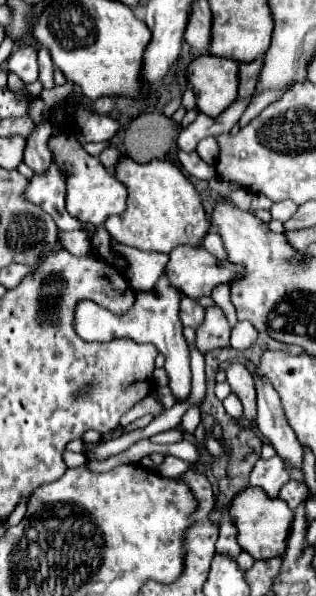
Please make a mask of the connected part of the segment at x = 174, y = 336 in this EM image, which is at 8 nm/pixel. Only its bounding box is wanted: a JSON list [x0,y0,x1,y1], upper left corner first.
[73,275,191,401]

